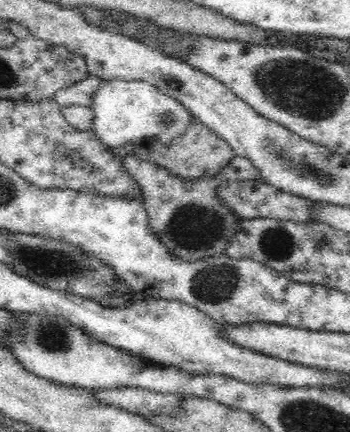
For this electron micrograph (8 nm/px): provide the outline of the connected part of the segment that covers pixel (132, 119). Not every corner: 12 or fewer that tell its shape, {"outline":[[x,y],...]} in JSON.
{"outline":[[105,80],[89,131],[169,145],[199,118],[144,81]]}

